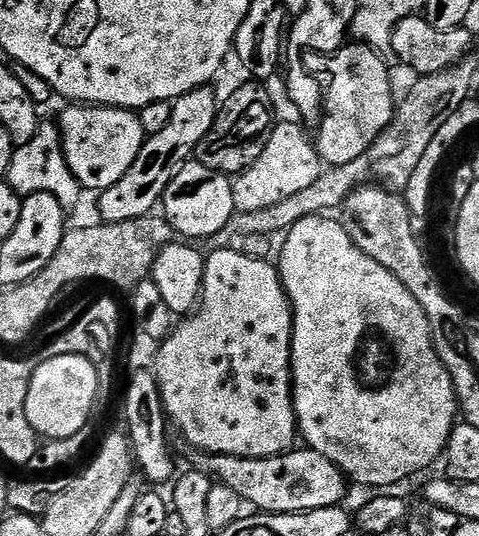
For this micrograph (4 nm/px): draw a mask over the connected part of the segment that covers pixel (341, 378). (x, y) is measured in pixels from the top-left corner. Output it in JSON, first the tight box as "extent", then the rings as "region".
{"extent":[279,214,459,486],"region":[[[315,214],[303,218],[287,231],[283,241],[279,269],[289,303],[293,305],[293,403],[297,413],[297,429],[303,442],[305,438],[304,445],[327,456],[327,460],[338,466],[350,483],[358,482],[361,486],[393,486],[427,469],[436,458],[438,461],[444,455],[459,418],[459,407],[453,381],[435,352],[433,333],[423,308],[419,308],[419,300],[415,300],[403,283],[390,270],[383,268],[383,264],[371,260],[371,256],[362,252],[345,230],[344,221],[337,219],[336,222],[333,216]]]}

